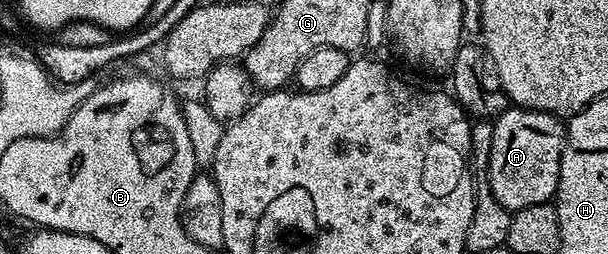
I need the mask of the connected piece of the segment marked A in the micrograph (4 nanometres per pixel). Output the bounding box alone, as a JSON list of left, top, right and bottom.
[490,105,566,212]

